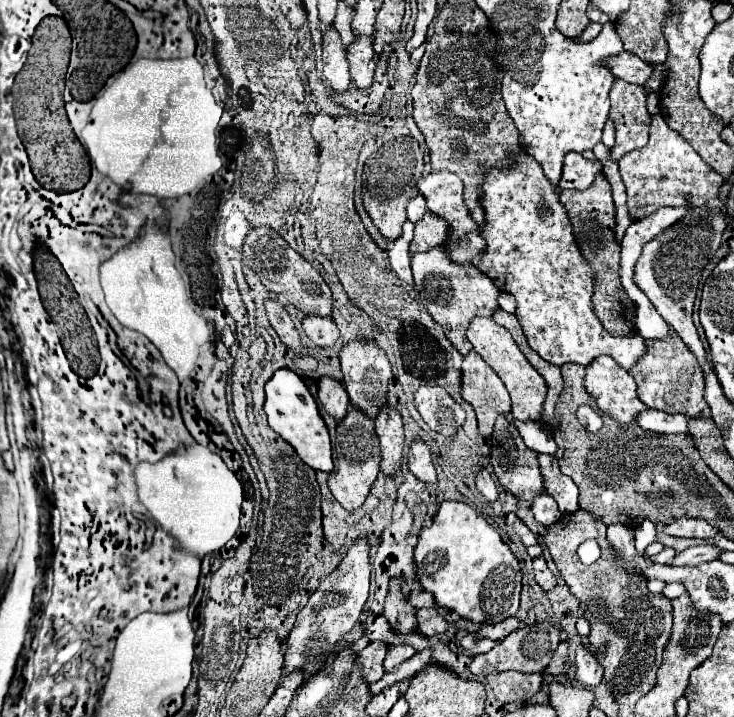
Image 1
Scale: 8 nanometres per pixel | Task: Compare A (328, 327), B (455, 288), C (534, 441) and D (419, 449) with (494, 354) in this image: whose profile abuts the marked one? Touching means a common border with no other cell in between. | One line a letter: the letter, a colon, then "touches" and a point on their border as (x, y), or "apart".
A: apart
B: touches (468, 327)
C: touches (529, 420)
D: apart

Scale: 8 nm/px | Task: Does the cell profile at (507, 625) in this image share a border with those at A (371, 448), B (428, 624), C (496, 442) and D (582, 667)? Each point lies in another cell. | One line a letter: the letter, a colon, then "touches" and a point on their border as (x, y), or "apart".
A: apart
B: apart
C: apart
D: apart

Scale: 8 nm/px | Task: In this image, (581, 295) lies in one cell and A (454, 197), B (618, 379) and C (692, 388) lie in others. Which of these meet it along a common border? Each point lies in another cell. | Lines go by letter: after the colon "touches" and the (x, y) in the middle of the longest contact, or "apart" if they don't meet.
A: touches (484, 247)
B: touches (611, 357)
C: touches (639, 357)

